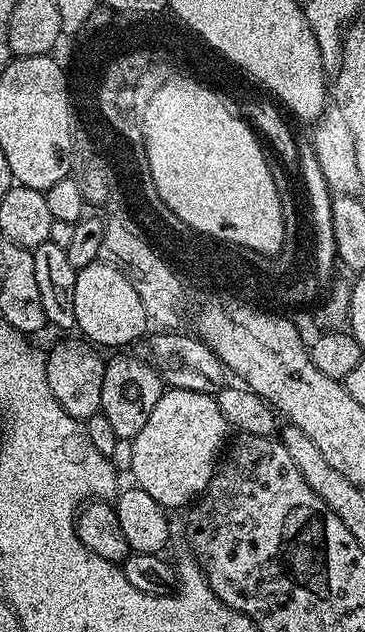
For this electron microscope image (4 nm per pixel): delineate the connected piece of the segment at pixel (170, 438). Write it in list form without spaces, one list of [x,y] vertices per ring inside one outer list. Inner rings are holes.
[[[166,388],[159,403],[155,403],[155,411],[151,411],[147,423],[143,423],[143,431],[132,438],[129,469],[137,480],[134,481],[136,488],[147,491],[155,503],[164,505],[169,511],[196,502],[213,477],[226,448],[228,433],[231,427],[223,411],[219,411],[216,396]]]

